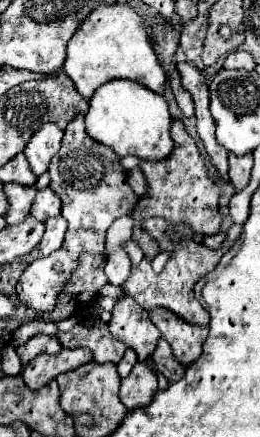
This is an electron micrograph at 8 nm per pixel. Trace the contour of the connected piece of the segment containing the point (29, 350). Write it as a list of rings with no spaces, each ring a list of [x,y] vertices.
[[[36,333],[34,337],[30,337],[24,345],[16,347],[16,353],[22,361],[22,365],[26,365],[28,361],[32,361],[36,355],[42,353],[60,353],[62,345],[54,335],[44,335],[44,333]]]

